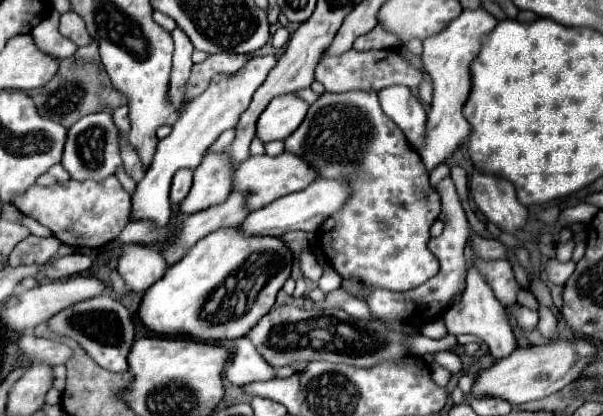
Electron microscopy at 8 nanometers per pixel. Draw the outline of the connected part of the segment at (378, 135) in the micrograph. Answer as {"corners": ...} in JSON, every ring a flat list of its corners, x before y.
{"corners":[[323,93,309,107,307,119,303,119,303,123,285,139,285,149,307,159,321,177,351,183,353,195,349,203,323,223,319,231,325,233,315,233,317,247,343,279,359,277,389,291,409,291,437,275,439,261,427,249,427,241,431,239,429,227,441,213,441,201,429,183,429,173,419,153,407,143,403,131,399,131,399,127,383,113,377,93]]}

